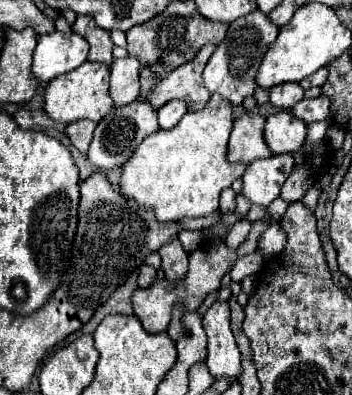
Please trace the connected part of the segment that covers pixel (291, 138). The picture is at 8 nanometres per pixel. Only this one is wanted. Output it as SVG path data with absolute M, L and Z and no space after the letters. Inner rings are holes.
M279 111L267 117L263 133L273 153L295 153L305 141L307 125L291 111Z

